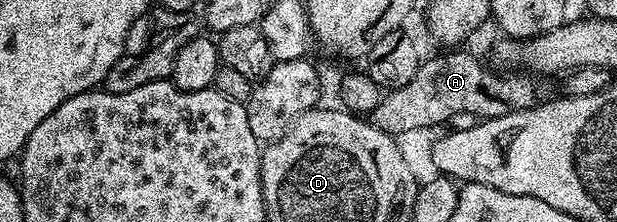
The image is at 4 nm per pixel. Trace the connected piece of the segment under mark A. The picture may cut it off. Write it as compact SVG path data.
M445 52L438 58L426 57L420 68L403 88L382 93L379 104L371 115L375 128L394 136L409 134L412 130L425 130L428 126L447 124L458 112L471 112L478 120L498 118L516 110L529 110L539 102L536 77L525 72L509 72L504 78L488 70L477 58L469 54Z

